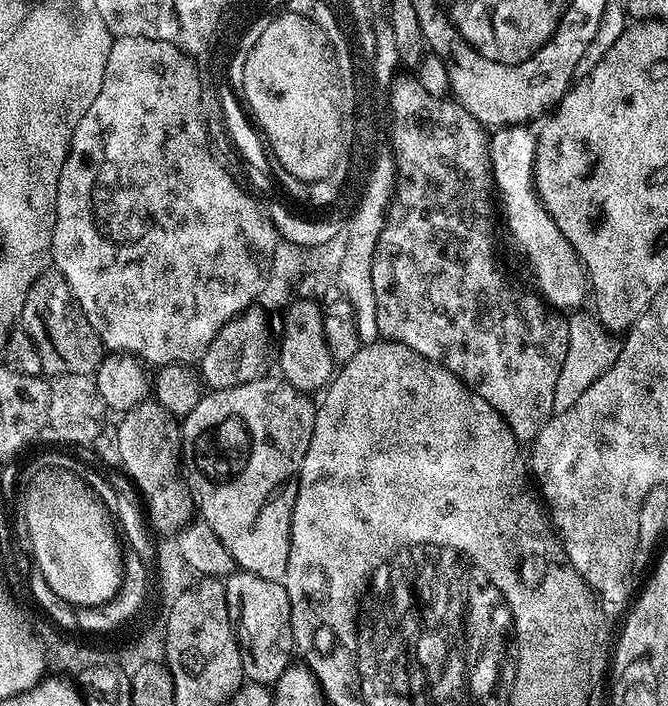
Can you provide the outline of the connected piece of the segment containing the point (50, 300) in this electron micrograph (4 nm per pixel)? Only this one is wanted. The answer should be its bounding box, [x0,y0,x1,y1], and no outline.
[19,270,106,377]

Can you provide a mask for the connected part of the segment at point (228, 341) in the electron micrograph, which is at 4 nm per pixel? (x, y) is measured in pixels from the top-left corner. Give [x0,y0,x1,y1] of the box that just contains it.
[198,306,274,389]

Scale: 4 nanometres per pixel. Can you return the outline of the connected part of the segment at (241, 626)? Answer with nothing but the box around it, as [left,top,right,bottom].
[225,570,296,685]

